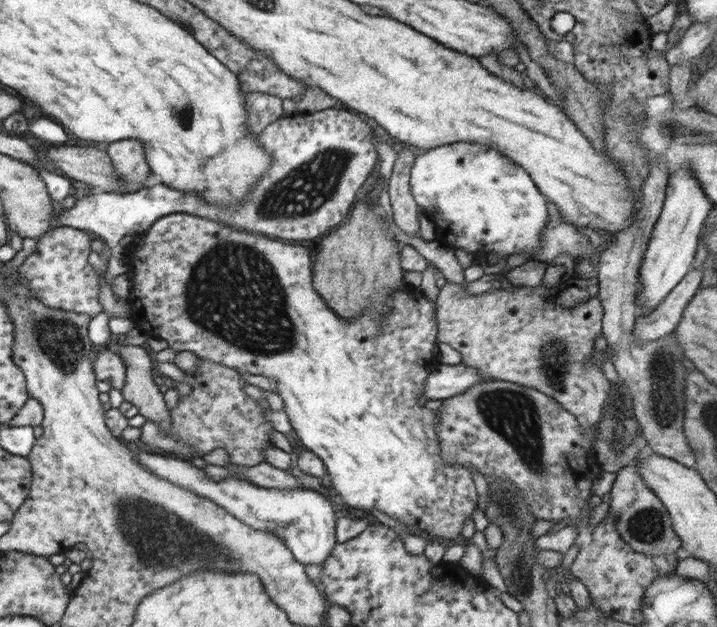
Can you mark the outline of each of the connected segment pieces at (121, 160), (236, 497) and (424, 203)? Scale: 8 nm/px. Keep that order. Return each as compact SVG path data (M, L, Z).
M135 138L124 139L109 143L105 150L120 175L120 194L136 192L149 185L152 178L146 153L141 142Z
M140 444L129 446L134 449L135 456L146 471L216 503L254 530L272 533L290 549L293 557L304 565L322 565L337 545L337 518L330 500L320 492L298 488L263 488L234 477L214 482L206 477L202 469L191 465L190 460L170 454L150 453L148 448Z
M462 141L419 151L417 157L414 159L413 167L411 168L409 183L414 200L417 202L419 208L428 214L432 222L436 222L438 232L442 232L442 234L440 234L442 238L438 238L438 240L446 242L448 247L463 248L472 253L486 252L486 254L490 254L490 252L492 252L492 254L498 254L499 257L508 257L510 254L516 254L516 252L518 252L518 254L526 254L530 261L537 260L536 254L539 254L542 243L544 243L543 233L549 216L547 207L548 198L537 189L531 176L519 164L516 164L501 152L498 152L498 149L490 148L488 145Z

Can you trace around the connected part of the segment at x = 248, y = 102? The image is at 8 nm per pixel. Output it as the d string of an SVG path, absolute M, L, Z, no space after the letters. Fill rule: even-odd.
M266 93L245 94L245 109L248 112L248 129L258 136L268 124L285 115L281 99Z

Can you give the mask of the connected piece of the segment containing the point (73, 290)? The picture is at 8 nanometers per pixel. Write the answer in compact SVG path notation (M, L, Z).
M60 225L36 241L36 250L18 269L31 290L30 296L38 297L44 304L55 309L87 314L91 318L100 314L99 277L88 263L88 255L92 252L90 236L82 229Z

